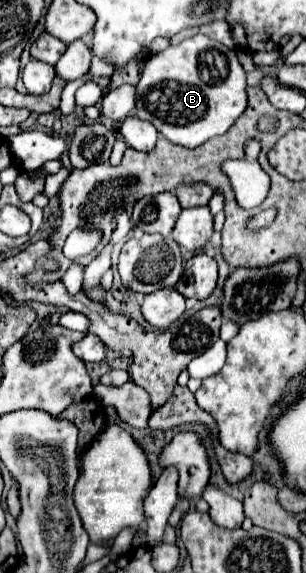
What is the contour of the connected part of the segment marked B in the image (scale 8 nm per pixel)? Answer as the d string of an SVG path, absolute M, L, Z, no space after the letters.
M198 34L178 46L168 46L144 64L140 82L136 84L134 114L140 120L152 122L170 142L196 148L224 134L244 112L246 104L246 72L236 52Z

